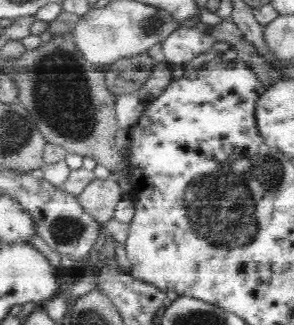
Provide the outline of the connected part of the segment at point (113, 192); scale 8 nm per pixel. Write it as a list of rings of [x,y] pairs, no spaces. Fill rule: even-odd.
[[[107,177],[105,180],[96,178],[79,196],[83,209],[99,221],[103,226],[108,220],[114,218],[114,210],[123,200],[123,192],[115,178]]]

